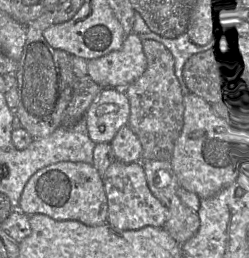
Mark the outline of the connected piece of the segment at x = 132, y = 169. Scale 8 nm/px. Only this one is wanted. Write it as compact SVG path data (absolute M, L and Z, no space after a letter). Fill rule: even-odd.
M115 160L104 174L103 185L108 201L108 224L125 231L165 227L168 210L151 192L142 163L125 164Z

